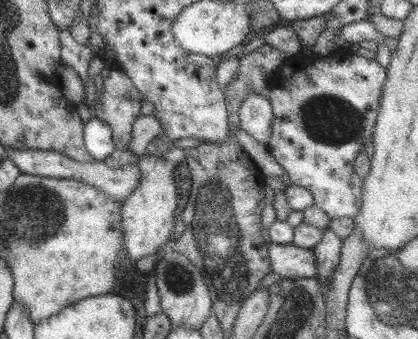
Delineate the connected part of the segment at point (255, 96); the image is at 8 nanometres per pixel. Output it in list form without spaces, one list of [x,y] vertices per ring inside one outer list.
[[[251,92],[238,109],[240,129],[266,144],[271,135],[272,107],[264,92]]]

